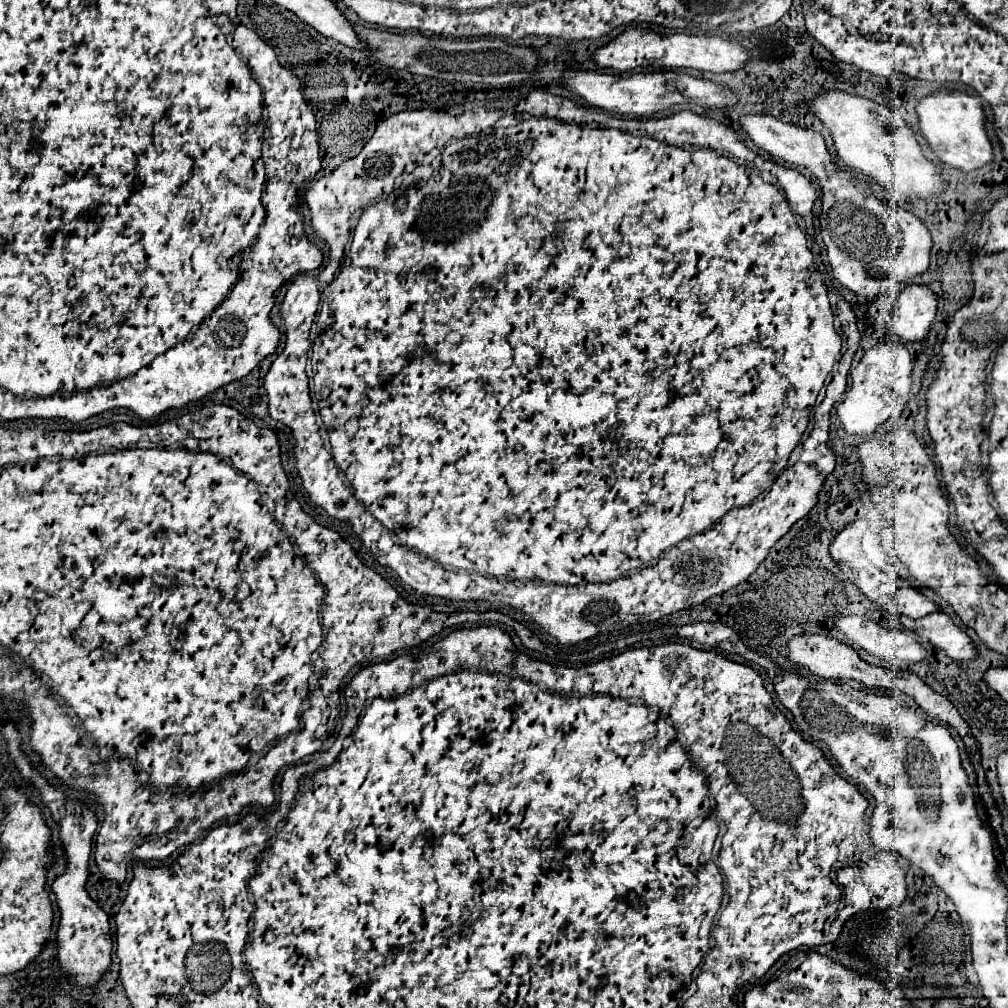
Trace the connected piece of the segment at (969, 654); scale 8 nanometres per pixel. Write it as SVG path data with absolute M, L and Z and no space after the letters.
M932 613L920 619L920 635L928 639L936 649L942 649L948 657L958 661L970 661L978 657L976 643L962 631L946 613Z

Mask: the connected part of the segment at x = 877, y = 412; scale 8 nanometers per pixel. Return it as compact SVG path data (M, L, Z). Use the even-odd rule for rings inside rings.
M878 343L866 351L856 369L852 369L852 387L846 393L846 399L836 409L844 431L850 435L872 435L878 425L886 423L890 417L900 415L910 401L912 367L914 363L910 353L900 343Z

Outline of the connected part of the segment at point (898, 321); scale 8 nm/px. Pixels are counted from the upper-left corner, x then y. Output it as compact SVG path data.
M906 285L888 319L888 331L902 343L922 343L936 317L936 297L926 285Z

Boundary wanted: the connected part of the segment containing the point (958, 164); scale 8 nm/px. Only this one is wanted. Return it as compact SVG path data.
M938 91L918 103L918 117L922 135L928 141L930 149L950 167L962 173L970 173L994 161L992 141L986 131L986 115L980 97L972 97L960 91Z

